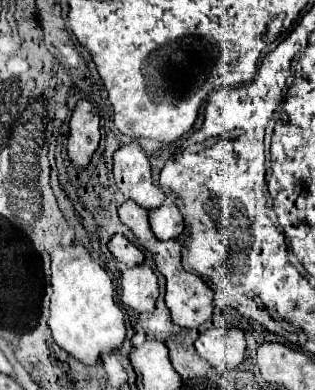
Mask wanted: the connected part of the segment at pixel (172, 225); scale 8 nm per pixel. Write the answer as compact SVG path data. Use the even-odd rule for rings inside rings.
M171 201L149 211L149 225L151 225L153 235L161 241L177 239L183 233L183 227L185 227L177 205L171 203Z

